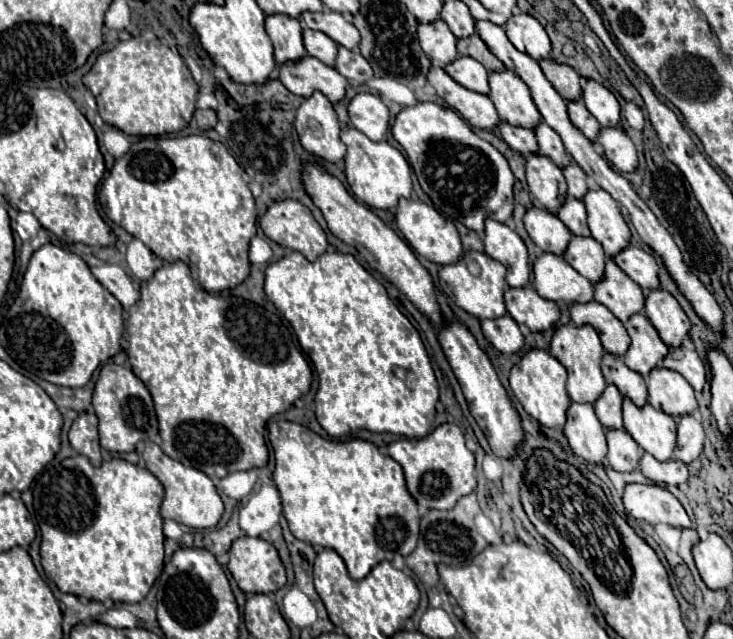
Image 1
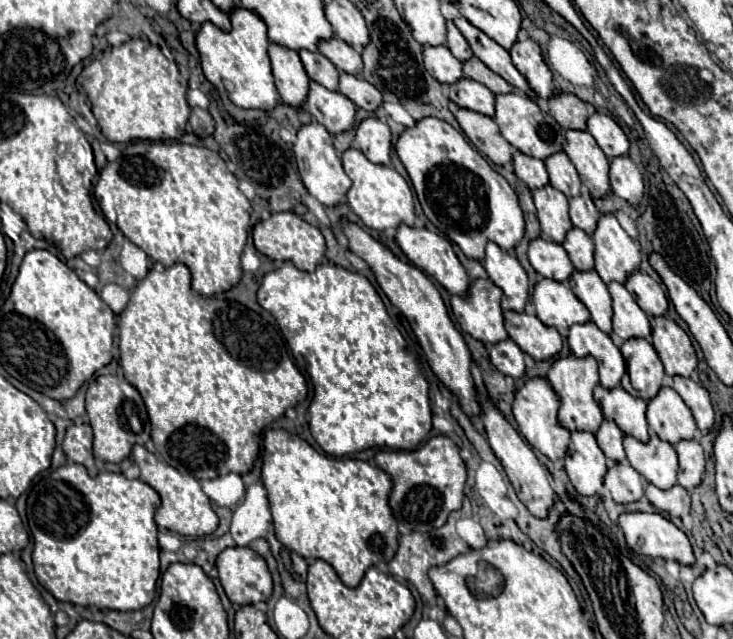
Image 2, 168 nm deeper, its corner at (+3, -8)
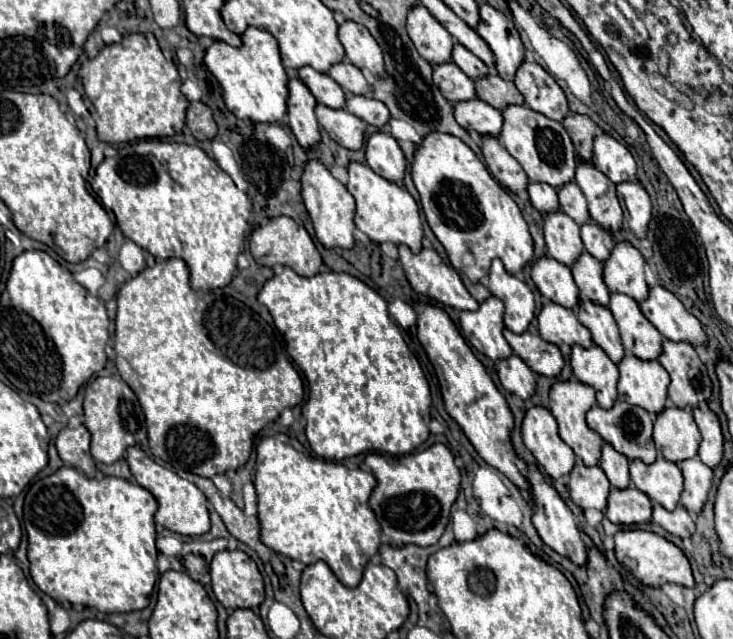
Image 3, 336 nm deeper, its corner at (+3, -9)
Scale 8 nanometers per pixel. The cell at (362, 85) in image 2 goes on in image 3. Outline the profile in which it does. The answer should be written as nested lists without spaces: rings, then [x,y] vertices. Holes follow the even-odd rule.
[[[353,95],[351,99],[347,99],[345,109],[349,109],[349,113],[361,117],[367,125],[373,125],[373,127],[383,127],[391,117],[389,109],[381,101],[363,97],[363,95]]]

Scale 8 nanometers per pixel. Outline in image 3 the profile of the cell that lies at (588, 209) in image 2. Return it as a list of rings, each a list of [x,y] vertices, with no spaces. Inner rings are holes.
[[[587,223],[581,227],[581,239],[585,243],[585,251],[589,255],[593,255],[599,263],[605,263],[609,259],[609,249],[607,249],[607,237],[603,233],[603,229],[595,223]]]

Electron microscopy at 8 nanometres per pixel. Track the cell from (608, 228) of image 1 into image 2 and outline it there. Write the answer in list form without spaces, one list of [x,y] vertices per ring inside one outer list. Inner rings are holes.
[[[599,214],[597,228],[593,232],[595,242],[595,270],[609,282],[625,282],[631,270],[637,270],[641,264],[639,246],[631,236],[619,226],[613,214]]]

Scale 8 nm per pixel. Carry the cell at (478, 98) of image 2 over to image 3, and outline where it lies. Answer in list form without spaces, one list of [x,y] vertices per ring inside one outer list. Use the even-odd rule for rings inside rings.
[[[481,99],[457,103],[455,119],[465,131],[475,131],[479,135],[489,135],[489,137],[499,137],[503,125],[501,111],[497,111],[495,107],[487,105]]]

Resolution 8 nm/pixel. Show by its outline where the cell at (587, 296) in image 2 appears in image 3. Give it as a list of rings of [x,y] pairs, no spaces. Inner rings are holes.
[[[581,301],[577,319],[589,329],[593,343],[597,347],[601,347],[613,363],[619,363],[621,357],[625,357],[619,329],[617,329],[617,323],[613,321],[613,315],[609,313],[609,309],[593,305],[591,301]]]

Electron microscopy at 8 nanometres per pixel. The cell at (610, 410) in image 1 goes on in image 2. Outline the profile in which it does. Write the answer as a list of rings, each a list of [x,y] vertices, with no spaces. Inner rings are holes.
[[[603,420],[601,428],[595,432],[597,444],[603,450],[603,454],[613,462],[625,462],[625,450],[623,450],[623,432],[613,424],[613,420]]]

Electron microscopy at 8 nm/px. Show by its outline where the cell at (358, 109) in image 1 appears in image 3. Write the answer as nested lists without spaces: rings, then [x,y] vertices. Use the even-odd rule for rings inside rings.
[[[375,133],[367,141],[367,165],[381,177],[393,183],[403,183],[407,161],[399,143],[387,133]]]

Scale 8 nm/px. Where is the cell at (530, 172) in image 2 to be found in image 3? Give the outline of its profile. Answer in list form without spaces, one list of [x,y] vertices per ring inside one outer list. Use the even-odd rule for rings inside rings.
[[[529,183],[529,197],[531,197],[531,205],[541,213],[557,213],[559,211],[559,199],[557,199],[557,191],[549,185],[541,185],[541,183]]]

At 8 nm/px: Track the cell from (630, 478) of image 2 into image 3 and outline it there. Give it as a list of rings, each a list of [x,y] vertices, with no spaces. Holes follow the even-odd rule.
[[[635,487],[611,489],[605,517],[617,525],[641,525],[651,521],[651,501]]]

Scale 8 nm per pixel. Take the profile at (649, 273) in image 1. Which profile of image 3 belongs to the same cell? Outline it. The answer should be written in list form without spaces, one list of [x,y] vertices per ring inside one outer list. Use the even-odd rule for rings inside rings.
[[[659,285],[649,287],[649,297],[639,303],[639,307],[665,339],[685,341],[693,347],[703,347],[707,343],[707,335],[701,321],[691,315],[671,291]]]

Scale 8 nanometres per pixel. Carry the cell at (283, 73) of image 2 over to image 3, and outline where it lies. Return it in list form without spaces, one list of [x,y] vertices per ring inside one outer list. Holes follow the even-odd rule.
[[[293,75],[289,81],[289,101],[287,101],[287,121],[289,127],[297,139],[297,143],[303,149],[311,149],[321,143],[319,123],[315,119],[315,107],[317,101],[309,93],[309,89]]]

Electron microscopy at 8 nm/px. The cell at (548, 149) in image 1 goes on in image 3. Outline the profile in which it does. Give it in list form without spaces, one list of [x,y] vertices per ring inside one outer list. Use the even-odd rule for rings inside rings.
[[[569,183],[569,185],[559,189],[559,203],[561,203],[561,211],[565,215],[569,215],[579,227],[591,223],[585,195],[581,193],[577,183]]]

